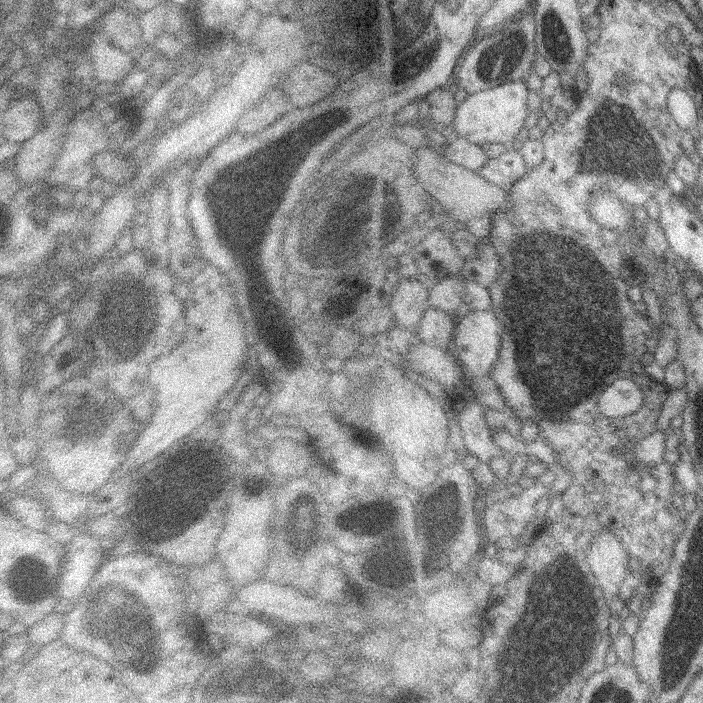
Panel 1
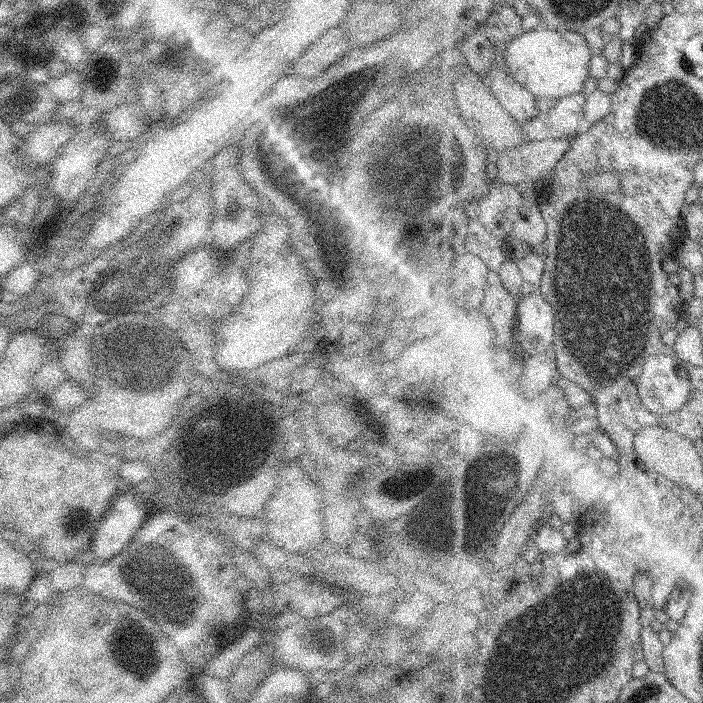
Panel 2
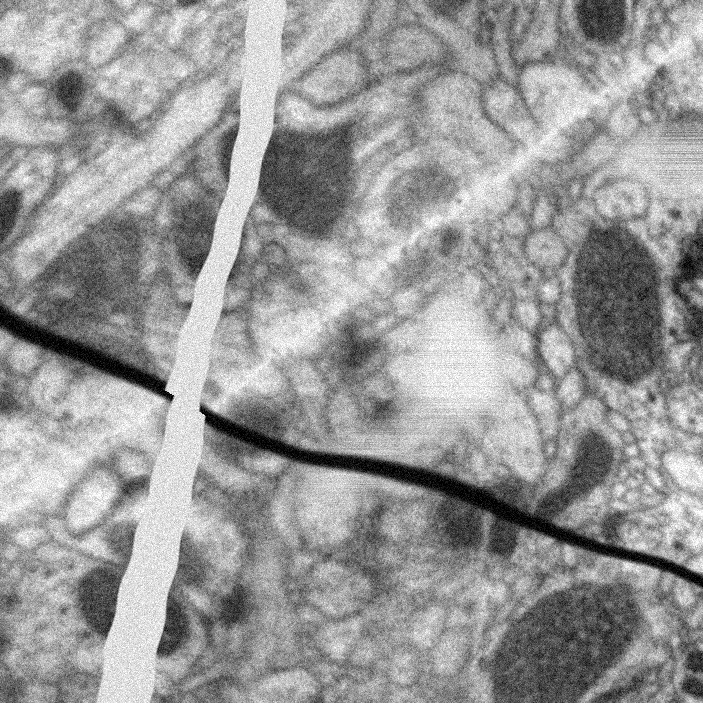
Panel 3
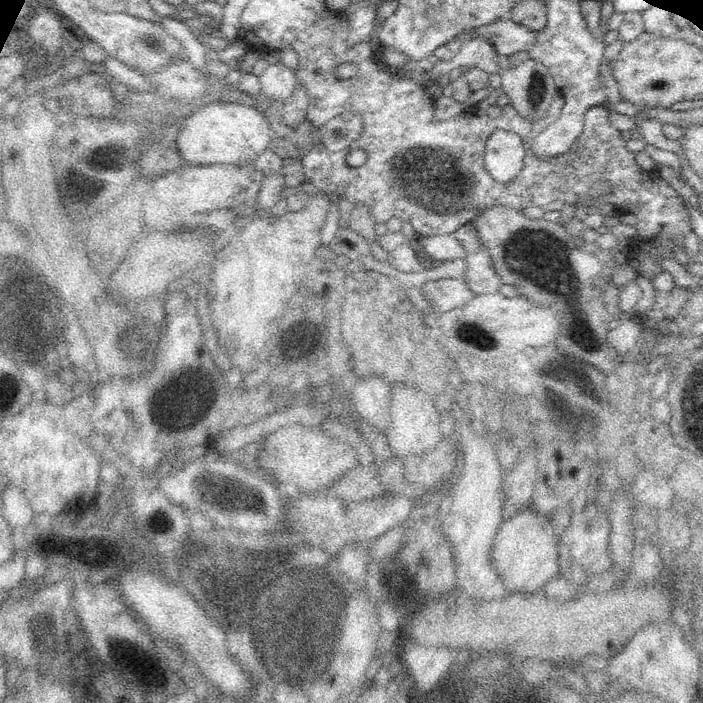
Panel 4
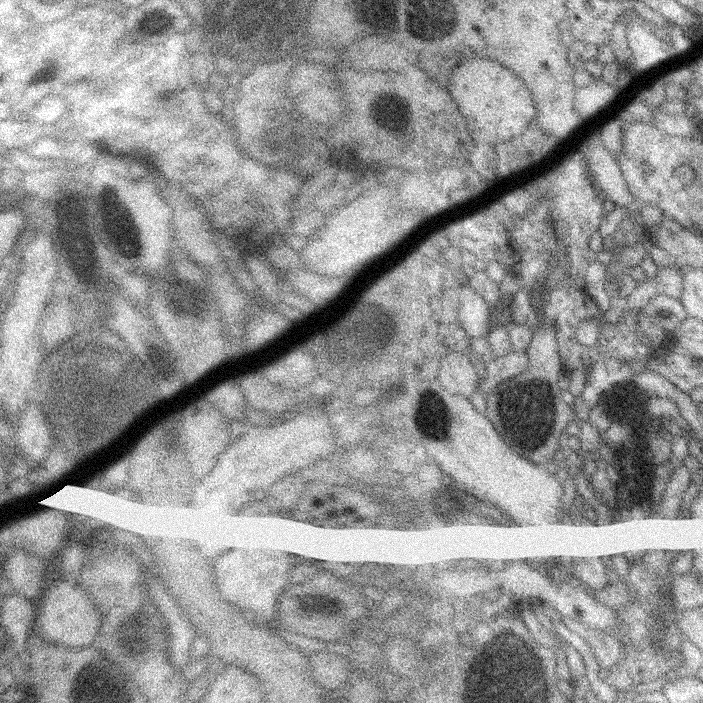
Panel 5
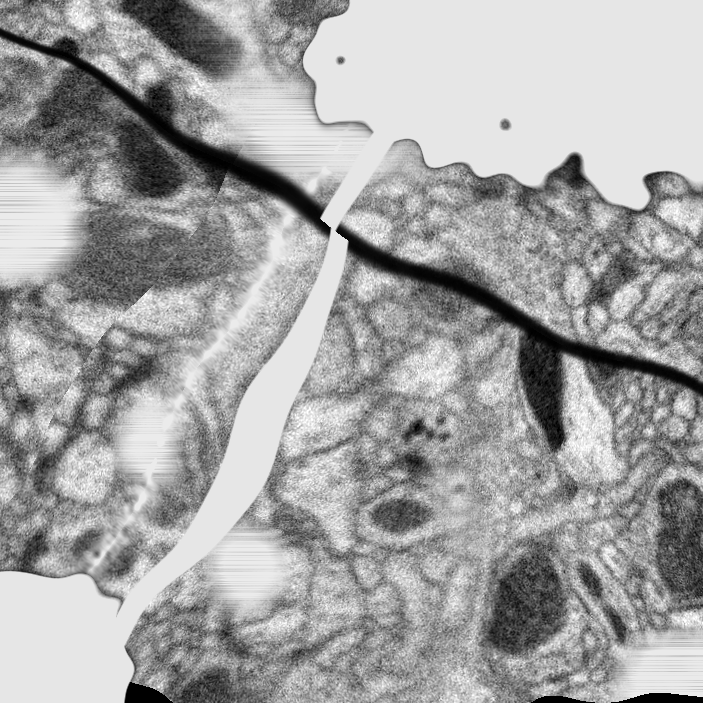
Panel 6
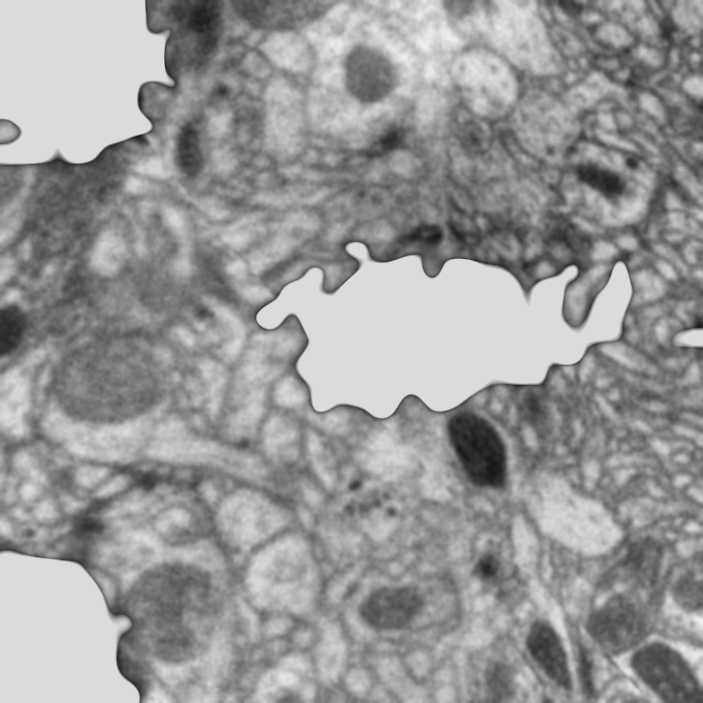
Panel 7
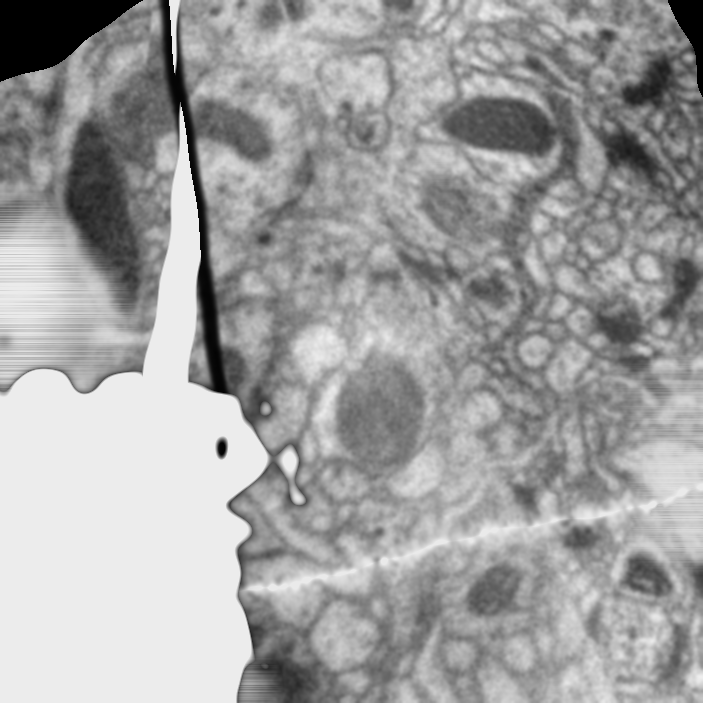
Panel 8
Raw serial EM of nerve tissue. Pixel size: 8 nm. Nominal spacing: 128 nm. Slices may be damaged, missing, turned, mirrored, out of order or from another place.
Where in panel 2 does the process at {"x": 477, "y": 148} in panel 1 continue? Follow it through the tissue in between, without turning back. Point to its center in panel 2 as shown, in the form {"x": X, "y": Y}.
{"x": 523, "y": 106}

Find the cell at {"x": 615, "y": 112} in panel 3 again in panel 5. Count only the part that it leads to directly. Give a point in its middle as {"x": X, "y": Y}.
{"x": 595, "y": 101}

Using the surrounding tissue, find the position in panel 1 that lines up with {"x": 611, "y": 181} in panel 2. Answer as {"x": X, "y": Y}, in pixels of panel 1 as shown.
{"x": 558, "y": 217}

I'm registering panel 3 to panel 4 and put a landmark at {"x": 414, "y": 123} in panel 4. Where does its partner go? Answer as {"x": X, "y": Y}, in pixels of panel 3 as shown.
{"x": 646, "y": 264}

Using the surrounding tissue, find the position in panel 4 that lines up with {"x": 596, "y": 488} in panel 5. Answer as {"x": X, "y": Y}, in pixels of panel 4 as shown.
{"x": 634, "y": 242}

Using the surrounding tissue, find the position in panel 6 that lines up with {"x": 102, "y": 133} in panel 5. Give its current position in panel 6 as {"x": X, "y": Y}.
{"x": 161, "y": 71}

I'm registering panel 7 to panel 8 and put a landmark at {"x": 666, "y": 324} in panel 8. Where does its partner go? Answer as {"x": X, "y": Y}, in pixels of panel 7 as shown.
{"x": 664, "y": 399}

